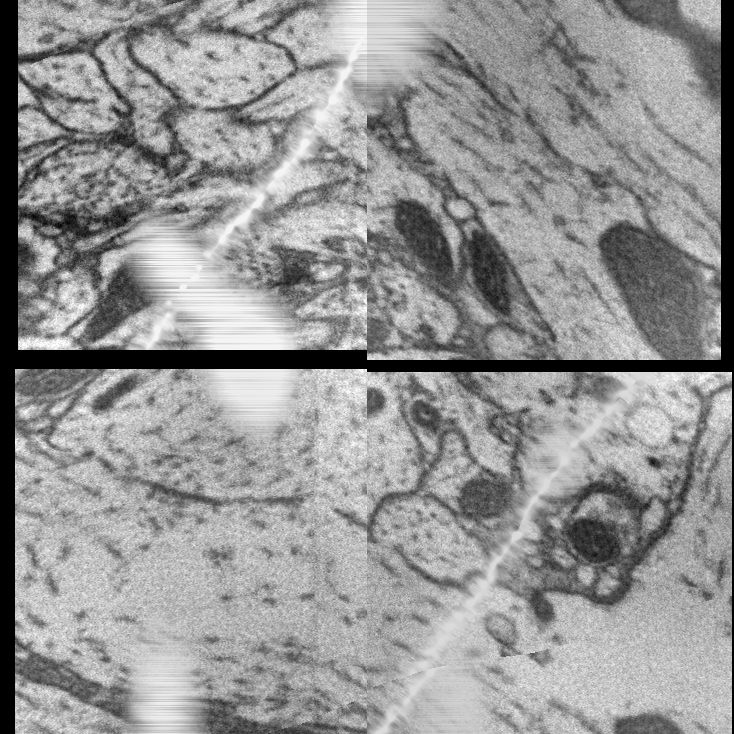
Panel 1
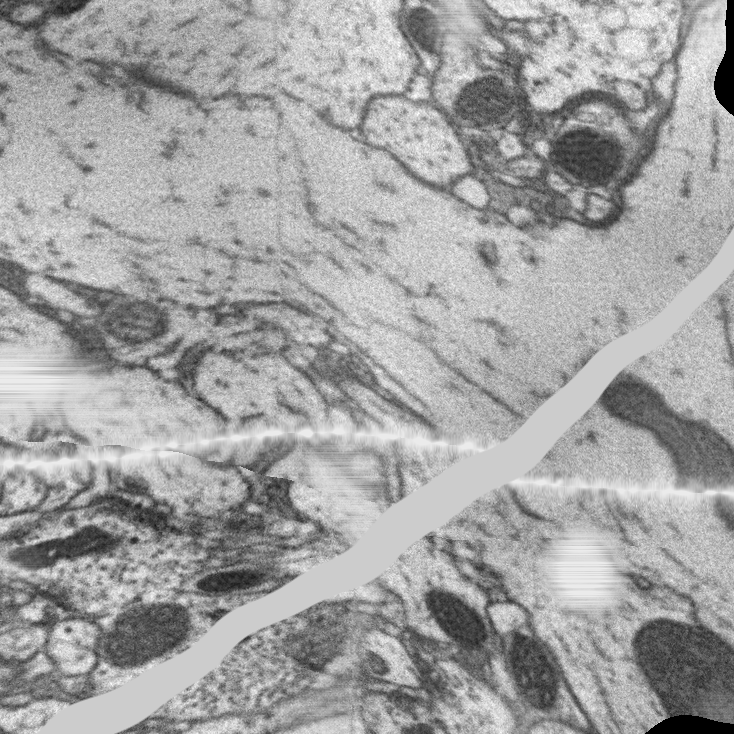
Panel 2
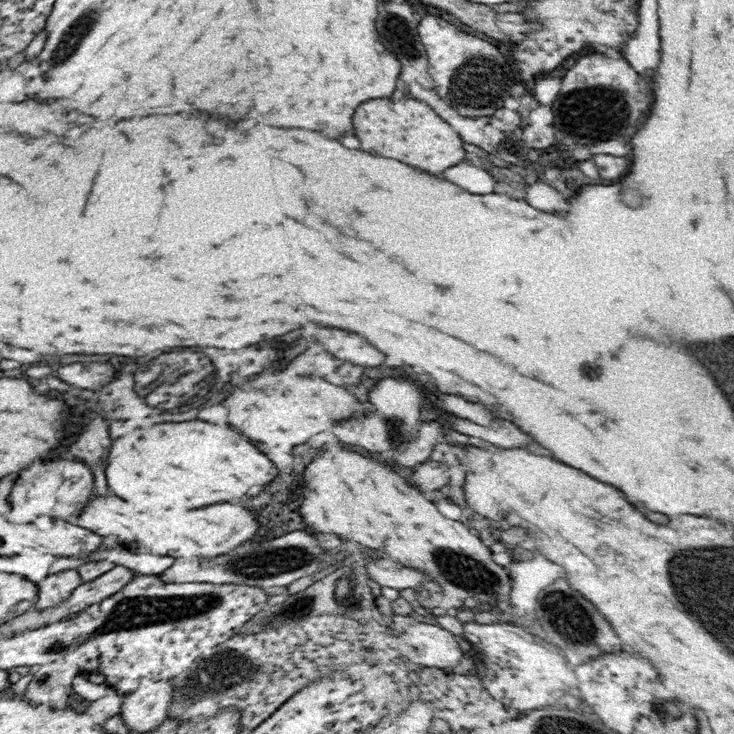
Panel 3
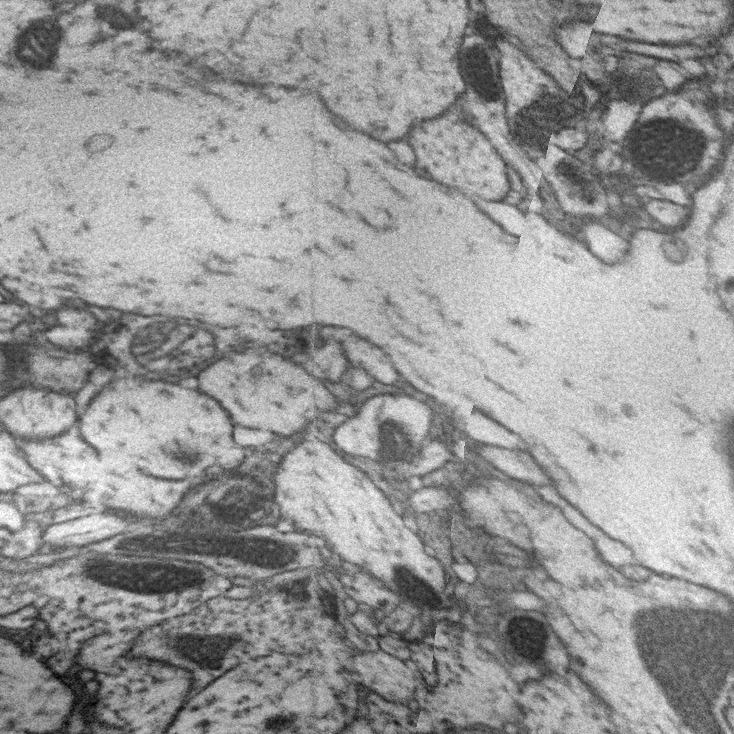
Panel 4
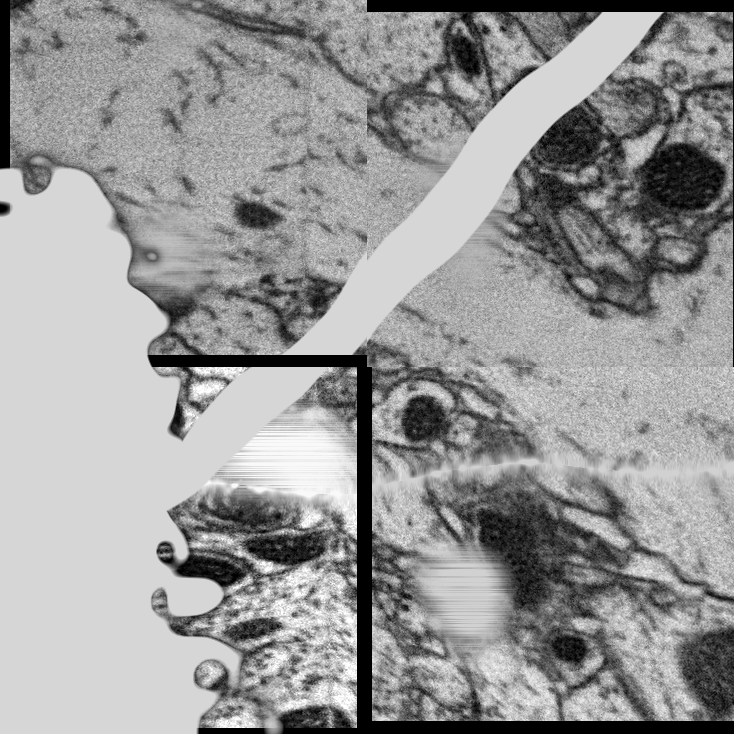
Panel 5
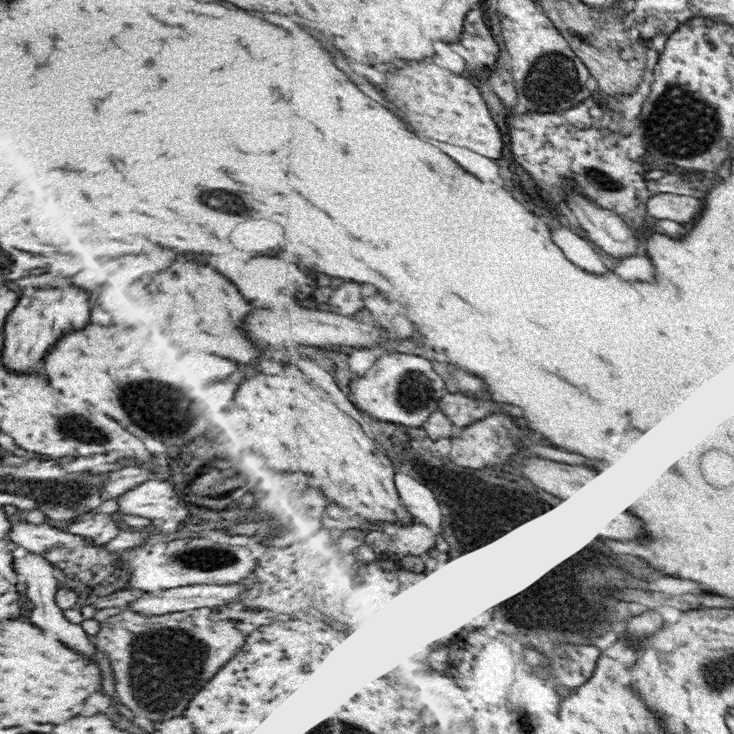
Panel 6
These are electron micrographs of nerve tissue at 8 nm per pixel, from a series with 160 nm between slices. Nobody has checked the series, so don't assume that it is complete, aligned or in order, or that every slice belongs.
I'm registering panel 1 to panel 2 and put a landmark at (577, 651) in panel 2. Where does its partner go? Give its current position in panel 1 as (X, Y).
(545, 253)

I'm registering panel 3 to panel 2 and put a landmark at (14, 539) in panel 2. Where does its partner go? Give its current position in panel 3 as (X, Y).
(50, 630)

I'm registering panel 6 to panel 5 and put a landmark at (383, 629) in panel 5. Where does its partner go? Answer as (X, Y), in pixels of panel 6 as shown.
(349, 613)

